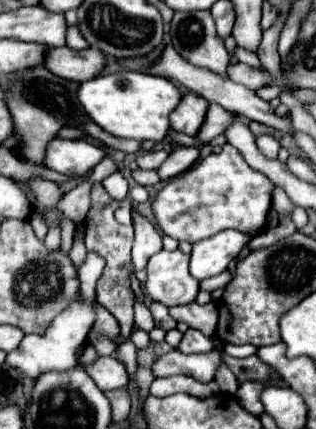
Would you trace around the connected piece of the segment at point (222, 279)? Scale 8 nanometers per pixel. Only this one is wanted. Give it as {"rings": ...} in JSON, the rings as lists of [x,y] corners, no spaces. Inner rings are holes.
{"rings":[[[228,270],[222,272],[221,274],[202,280],[204,285],[199,286],[200,290],[205,290],[208,292],[213,292],[214,290],[225,287],[232,279],[232,276]]]}

